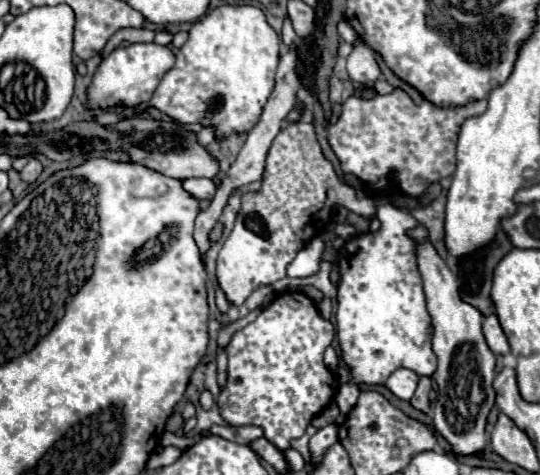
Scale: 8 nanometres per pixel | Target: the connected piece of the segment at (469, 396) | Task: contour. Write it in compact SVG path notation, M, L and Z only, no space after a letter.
M419 223L409 231L409 237L417 243L417 267L423 279L427 311L433 323L433 351L437 353L437 371L433 373L433 381L437 383L439 397L433 409L433 423L455 453L477 455L487 447L485 425L487 415L495 405L493 379L497 359L485 345L481 331L483 315L461 301L457 277L431 245L427 227Z

